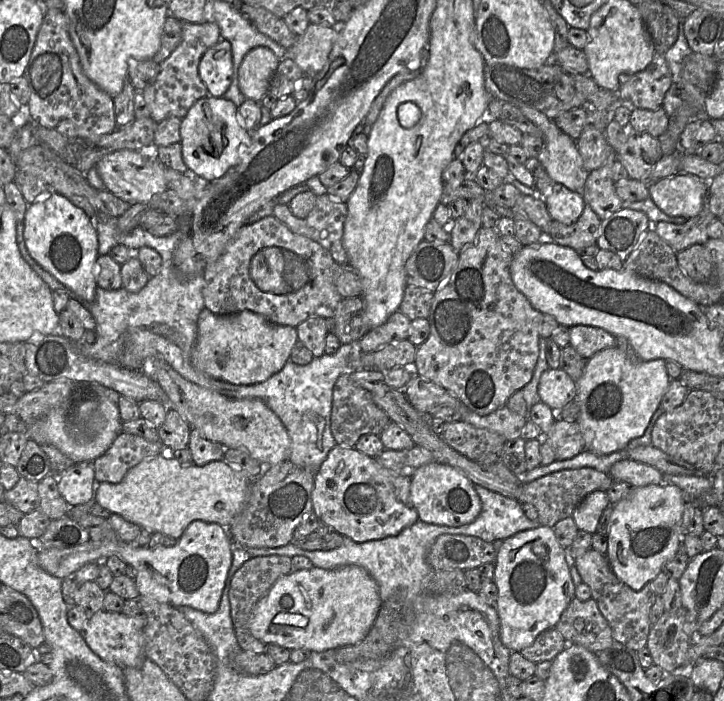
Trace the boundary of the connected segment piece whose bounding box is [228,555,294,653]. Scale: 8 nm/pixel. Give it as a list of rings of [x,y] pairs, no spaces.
[[[268,555],[251,557],[235,572],[229,589],[231,619],[239,647],[244,651],[265,653],[266,644],[255,638],[249,629],[249,620],[257,602],[267,593],[272,585],[281,577],[291,573],[292,557]]]

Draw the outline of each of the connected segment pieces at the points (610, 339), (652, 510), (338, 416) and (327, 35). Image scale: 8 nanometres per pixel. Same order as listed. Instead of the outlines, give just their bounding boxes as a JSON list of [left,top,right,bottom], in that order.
[[570,325,616,360],[605,484,687,591],[331,371,390,448],[288,23,338,78]]

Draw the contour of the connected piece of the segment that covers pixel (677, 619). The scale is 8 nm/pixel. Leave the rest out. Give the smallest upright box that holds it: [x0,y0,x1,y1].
[646,608,690,672]

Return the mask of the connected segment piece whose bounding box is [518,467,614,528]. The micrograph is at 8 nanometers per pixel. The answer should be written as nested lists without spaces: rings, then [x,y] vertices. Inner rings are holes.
[[[591,467],[560,470],[521,484],[518,501],[532,504],[538,511],[537,521],[540,525],[553,528],[558,521],[572,517],[575,508],[589,493],[596,490],[607,491],[613,481],[608,473]]]

